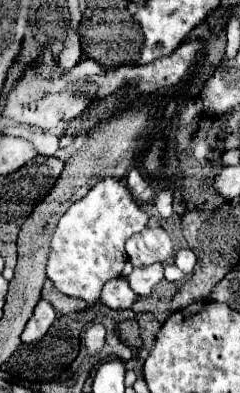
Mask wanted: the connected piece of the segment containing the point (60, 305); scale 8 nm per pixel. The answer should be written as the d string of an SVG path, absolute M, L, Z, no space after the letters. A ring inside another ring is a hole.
M46 281L44 287L42 287L42 299L46 299L48 303L52 303L52 307L54 307L60 315L88 309L88 303L84 303L84 301L80 301L80 299L72 299L72 297L68 297L68 295L56 291L56 287L52 287L50 281Z

